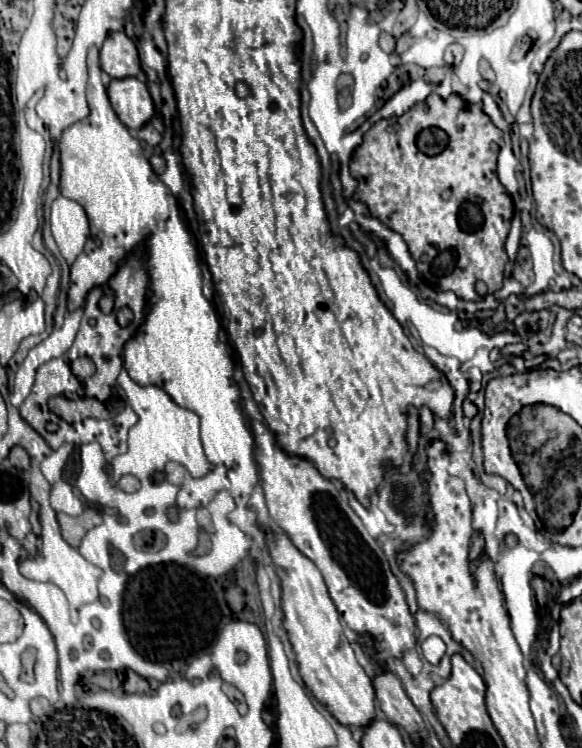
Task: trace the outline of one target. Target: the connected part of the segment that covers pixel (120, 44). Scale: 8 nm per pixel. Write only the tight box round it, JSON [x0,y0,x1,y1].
[100,32,140,78]

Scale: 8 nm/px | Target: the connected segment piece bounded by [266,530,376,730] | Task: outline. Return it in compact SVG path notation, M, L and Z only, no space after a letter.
M266 530L270 542L270 556L274 568L278 572L282 584L282 610L284 610L284 628L288 632L290 644L296 652L298 670L304 678L304 684L312 690L314 698L324 704L330 714L344 726L366 728L376 720L376 692L372 678L358 664L354 650L344 636L344 628L340 624L340 614L328 596L328 588L324 584L318 568L300 554L286 534L278 538Z

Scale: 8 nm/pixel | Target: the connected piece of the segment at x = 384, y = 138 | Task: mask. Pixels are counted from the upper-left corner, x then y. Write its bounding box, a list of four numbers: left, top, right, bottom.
[350,94,512,300]

